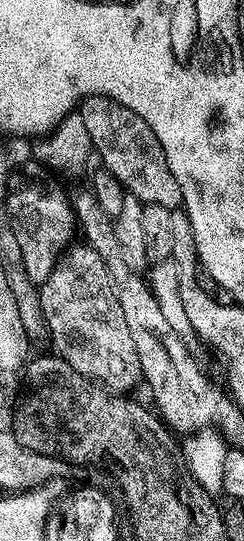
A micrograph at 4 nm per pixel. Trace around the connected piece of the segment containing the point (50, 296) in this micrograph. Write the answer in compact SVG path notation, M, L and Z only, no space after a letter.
M90 246L72 253L63 264L53 266L49 278L38 289L39 305L43 311L42 323L47 323L51 344L63 355L62 363L76 374L102 386L111 394L127 394L135 383L140 383L143 375L138 364L137 351L133 342L133 328L122 312L115 288L111 284L109 270L105 262Z

